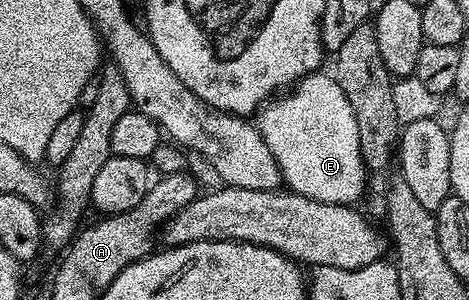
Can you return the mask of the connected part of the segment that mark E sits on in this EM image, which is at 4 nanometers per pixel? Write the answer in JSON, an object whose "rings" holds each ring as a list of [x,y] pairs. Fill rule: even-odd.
{"rings":[[[318,71],[301,78],[284,95],[270,100],[260,110],[260,117],[261,137],[279,163],[282,182],[292,192],[319,203],[347,206],[364,195],[367,170],[360,155],[359,131],[354,112],[333,75]]]}

